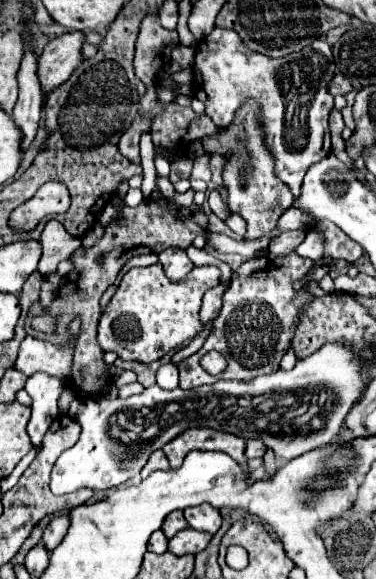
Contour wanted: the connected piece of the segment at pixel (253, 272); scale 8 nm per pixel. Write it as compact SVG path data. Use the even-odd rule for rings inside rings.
M290 251L288 255L264 253L262 257L254 257L242 263L234 271L230 287L222 295L220 315L212 321L212 331L204 341L202 349L186 361L178 363L180 387L192 389L214 383L216 379L248 381L258 375L278 371L280 359L290 347L290 341L296 333L296 323L300 323L300 315L304 307L314 299L308 287L294 289L294 281L302 281L312 267L314 261L300 257L296 251ZM208 351L220 351L226 357L226 371L222 371L220 375L210 375L200 365L200 359Z

